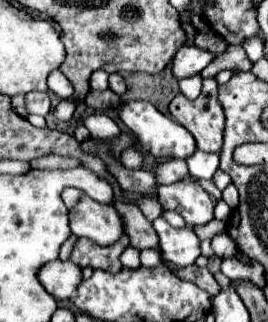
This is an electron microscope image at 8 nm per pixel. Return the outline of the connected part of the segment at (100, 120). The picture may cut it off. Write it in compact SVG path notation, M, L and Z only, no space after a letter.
M90 114L90 116L86 116L84 118L84 126L96 138L112 138L112 136L120 134L118 124L110 116L106 116L106 114Z

